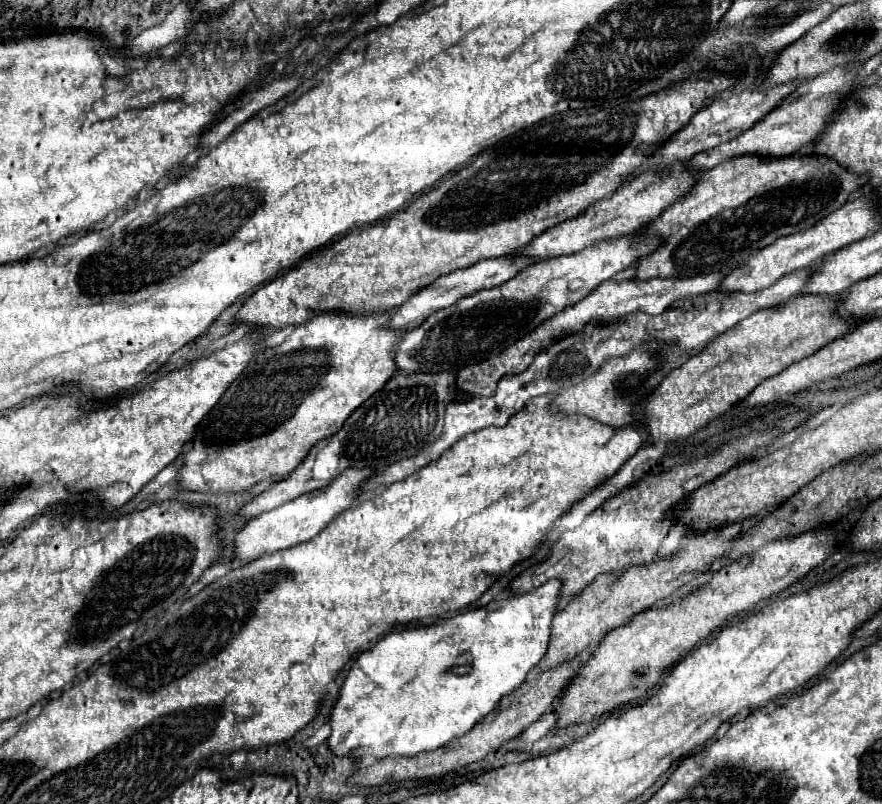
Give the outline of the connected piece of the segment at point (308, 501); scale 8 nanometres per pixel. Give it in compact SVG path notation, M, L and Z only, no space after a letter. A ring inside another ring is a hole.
M349 468L343 474L339 474L335 480L331 480L329 486L307 492L307 494L303 494L303 496L299 496L275 510L269 510L267 514L259 514L257 518L249 520L235 536L233 560L241 562L241 564L249 564L261 556L273 554L277 550L285 550L285 548L301 544L301 542L307 542L317 532L321 532L339 512L353 506L353 502L357 498L359 484L365 478L369 478L371 474L373 474L373 470L369 470L369 468L365 468L365 470Z

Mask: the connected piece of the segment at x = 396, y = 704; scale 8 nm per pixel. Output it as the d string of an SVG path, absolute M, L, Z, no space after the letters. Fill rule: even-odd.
M549 580L531 592L431 626L397 630L361 652L329 714L329 750L339 758L417 756L469 732L505 694L525 682L527 672L547 652L559 586L559 580Z

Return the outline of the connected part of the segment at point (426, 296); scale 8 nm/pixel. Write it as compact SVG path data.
M503 256L503 258L491 258L491 260L479 260L475 262L473 266L467 266L463 270L455 270L451 274L445 274L443 278L437 278L433 284L429 284L427 288L421 288L419 292L415 292L407 302L403 302L397 310L391 312L391 318L389 318L389 326L395 328L395 330L405 330L409 326L415 328L419 324L423 324L433 312L445 308L445 306L451 306L453 302L457 302L459 298L465 298L465 296L471 296L479 290L485 290L485 288L495 288L507 280L511 280L527 262L517 258L517 262L513 264L511 258Z

